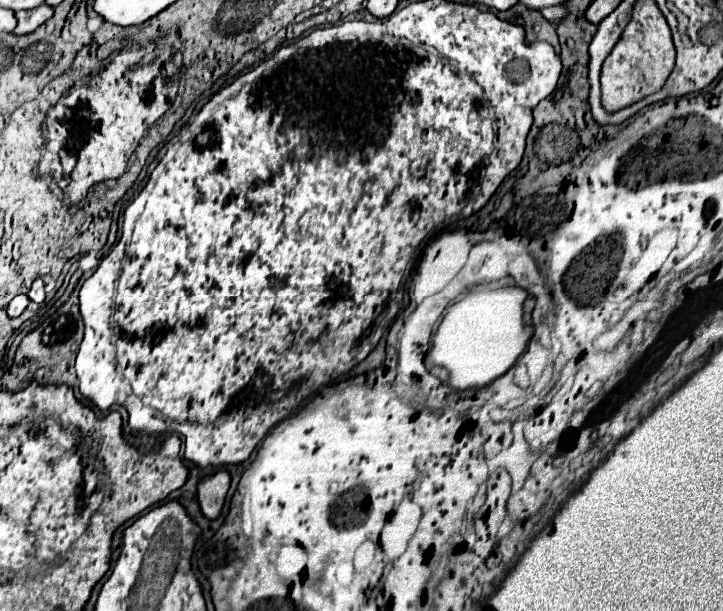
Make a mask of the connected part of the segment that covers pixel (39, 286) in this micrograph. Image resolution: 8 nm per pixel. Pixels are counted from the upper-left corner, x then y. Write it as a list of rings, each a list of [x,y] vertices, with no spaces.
[[[36,278],[36,280],[32,282],[32,288],[30,288],[30,292],[28,292],[28,298],[30,298],[32,302],[36,302],[36,304],[42,304],[42,302],[44,302],[46,292],[44,292],[44,282],[42,282],[42,278]]]

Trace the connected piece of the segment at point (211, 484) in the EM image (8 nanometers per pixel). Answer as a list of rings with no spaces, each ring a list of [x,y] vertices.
[[[218,470],[216,474],[198,480],[198,504],[208,520],[220,516],[228,488],[230,488],[230,474],[226,470]]]

